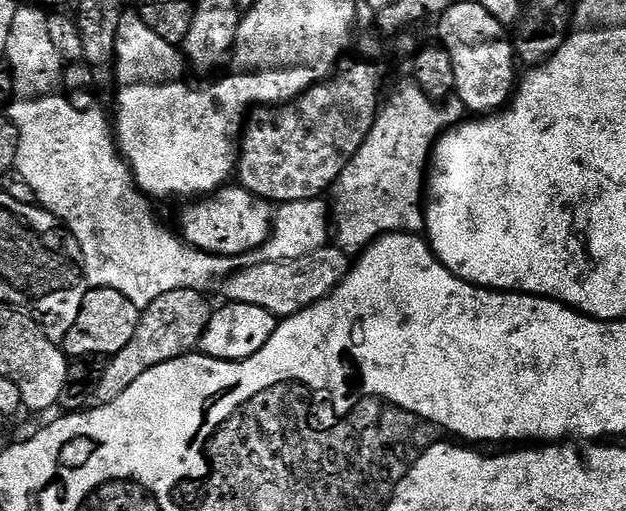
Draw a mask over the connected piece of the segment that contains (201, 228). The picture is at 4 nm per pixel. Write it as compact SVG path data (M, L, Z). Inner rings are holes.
M225 187L216 195L206 196L204 199L194 200L181 213L180 236L186 245L198 249L200 253L214 253L218 257L244 258L245 254L260 248L264 244L272 229L274 206L262 197L254 197L253 194L240 187L229 189Z

